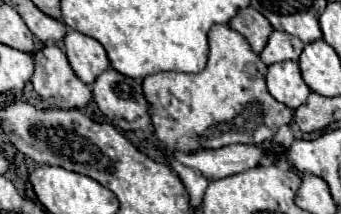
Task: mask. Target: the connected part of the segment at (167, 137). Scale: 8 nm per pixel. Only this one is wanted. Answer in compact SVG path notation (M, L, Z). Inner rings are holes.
M214 24L208 32L208 44L210 56L202 72L184 76L180 72L158 72L142 84L152 108L154 134L162 150L198 152L228 144L258 146L292 120L292 110L270 96L266 88L268 66L252 52L242 34L228 24Z

